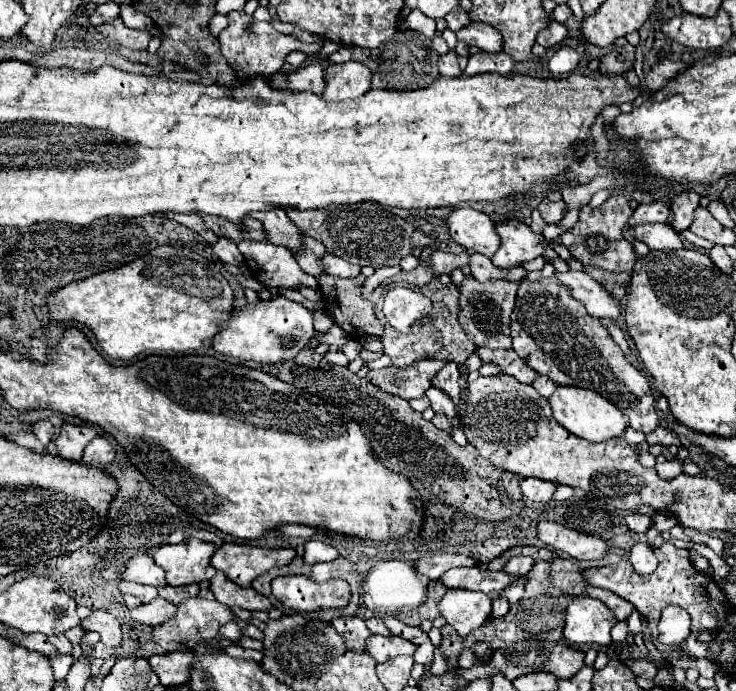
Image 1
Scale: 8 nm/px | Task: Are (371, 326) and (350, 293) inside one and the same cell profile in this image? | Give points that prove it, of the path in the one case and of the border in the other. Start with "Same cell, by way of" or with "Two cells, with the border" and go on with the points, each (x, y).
Same cell, by way of (358, 311)

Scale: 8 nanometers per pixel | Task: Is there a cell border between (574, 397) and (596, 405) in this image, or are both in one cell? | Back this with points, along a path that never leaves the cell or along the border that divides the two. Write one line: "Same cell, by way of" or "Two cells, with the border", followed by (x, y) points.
Same cell, by way of (585, 408)

